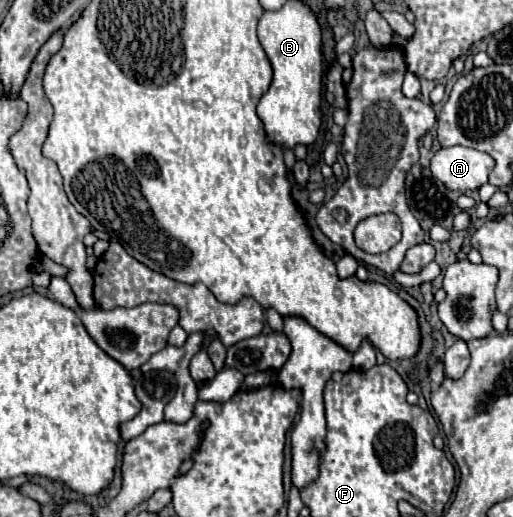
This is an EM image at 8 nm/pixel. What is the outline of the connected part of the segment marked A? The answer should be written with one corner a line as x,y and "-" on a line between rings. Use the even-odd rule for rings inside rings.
444,147
430,163
432,175
440,179
452,191
476,191
488,183
488,175
494,169
494,159
488,153
472,147

